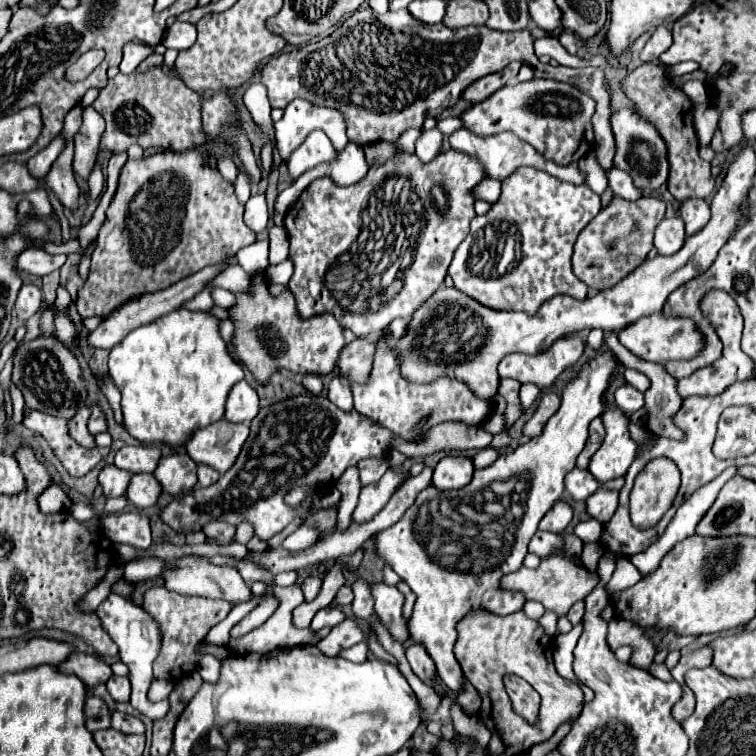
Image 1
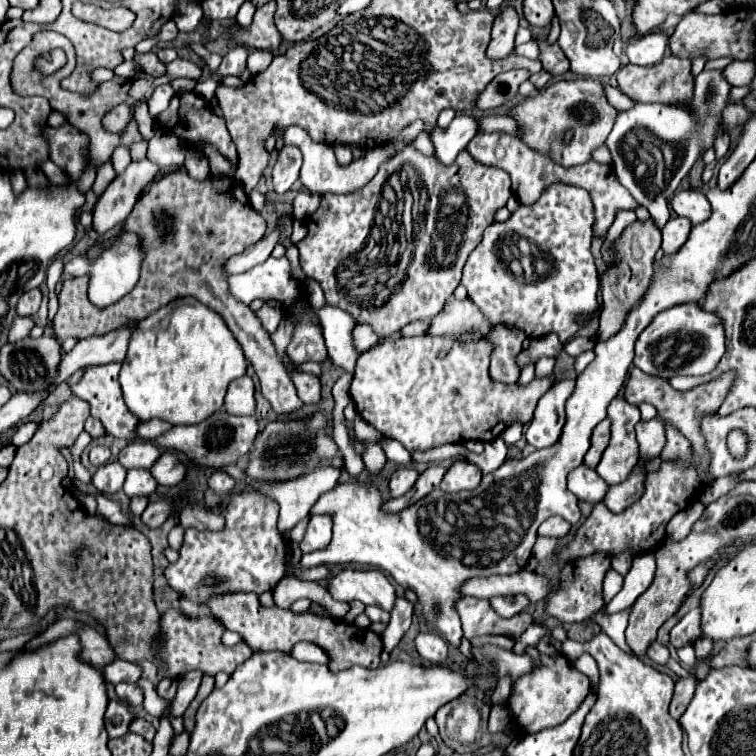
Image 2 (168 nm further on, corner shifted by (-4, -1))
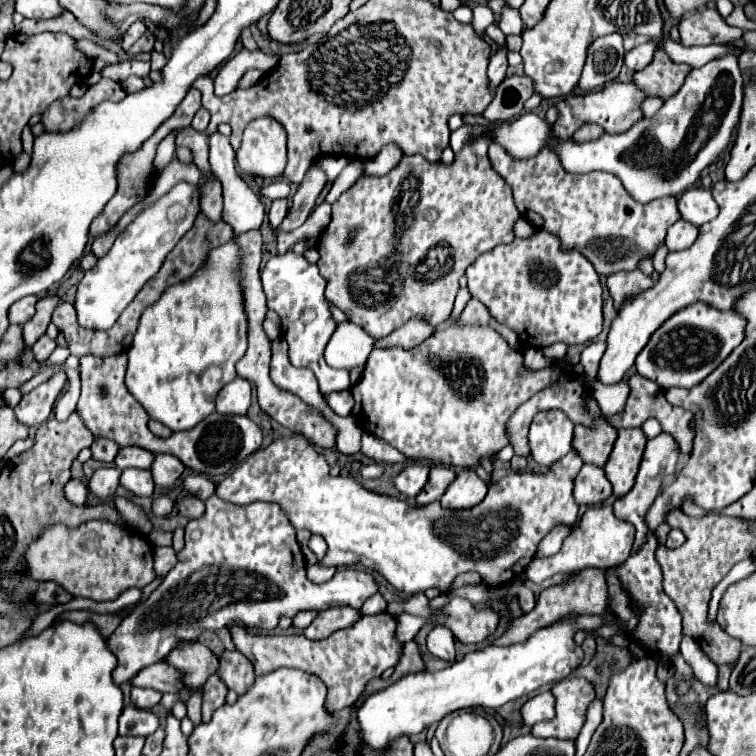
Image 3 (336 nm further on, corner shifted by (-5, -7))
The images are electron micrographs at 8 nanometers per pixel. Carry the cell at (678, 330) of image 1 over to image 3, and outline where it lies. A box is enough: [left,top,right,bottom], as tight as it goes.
[637,304,745,388]

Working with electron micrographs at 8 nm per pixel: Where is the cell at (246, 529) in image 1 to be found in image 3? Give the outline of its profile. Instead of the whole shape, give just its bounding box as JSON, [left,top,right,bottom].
[107,496,377,684]

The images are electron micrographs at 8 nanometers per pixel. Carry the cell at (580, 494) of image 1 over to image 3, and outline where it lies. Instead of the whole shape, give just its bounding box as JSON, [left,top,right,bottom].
[573,464,611,506]

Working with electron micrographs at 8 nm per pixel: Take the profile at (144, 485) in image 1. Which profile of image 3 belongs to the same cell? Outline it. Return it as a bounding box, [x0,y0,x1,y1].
[121,468,153,496]

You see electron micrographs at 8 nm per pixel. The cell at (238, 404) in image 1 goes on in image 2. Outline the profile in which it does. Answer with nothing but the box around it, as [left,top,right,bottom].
[224,376,256,416]

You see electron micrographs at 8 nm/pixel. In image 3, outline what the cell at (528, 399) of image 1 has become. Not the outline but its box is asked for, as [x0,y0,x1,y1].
[543,342,569,360]

